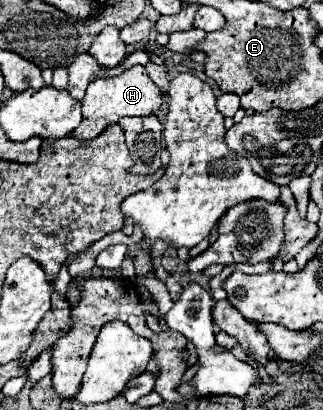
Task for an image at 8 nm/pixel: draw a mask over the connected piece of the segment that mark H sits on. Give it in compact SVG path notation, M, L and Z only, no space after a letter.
M131 66L129 70L125 70L119 76L93 80L89 84L81 104L83 104L83 122L79 124L79 128L73 130L71 136L79 138L79 140L91 140L91 138L99 136L99 132L103 132L109 124L117 122L123 116L149 116L149 114L155 114L161 108L163 98L161 98L159 88L147 76L145 68L143 66Z

